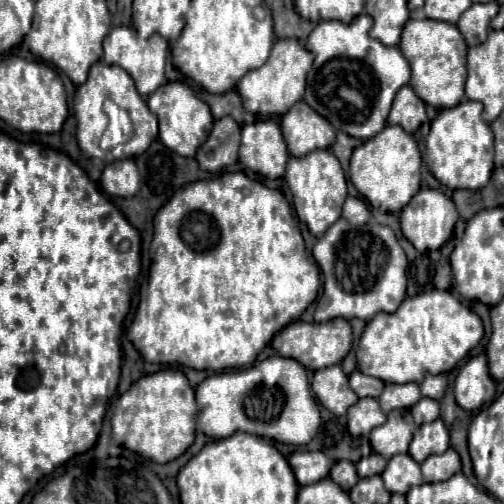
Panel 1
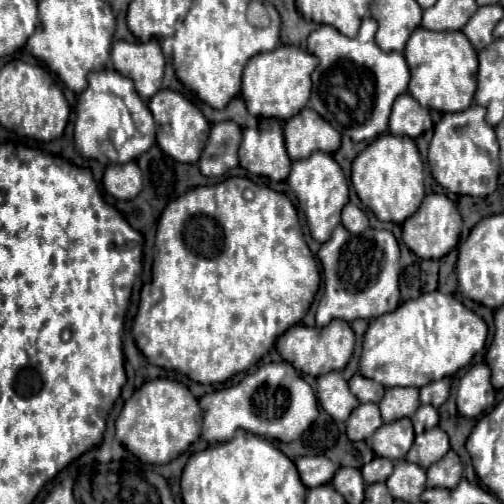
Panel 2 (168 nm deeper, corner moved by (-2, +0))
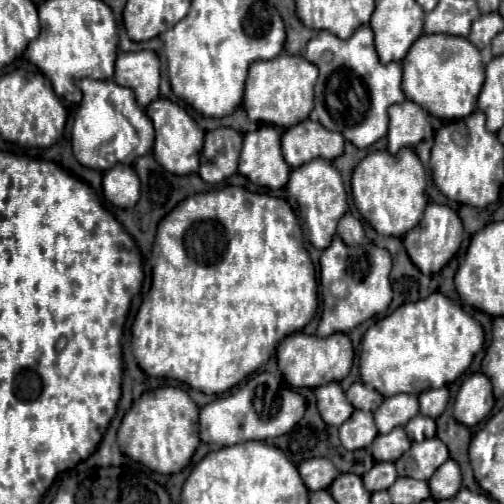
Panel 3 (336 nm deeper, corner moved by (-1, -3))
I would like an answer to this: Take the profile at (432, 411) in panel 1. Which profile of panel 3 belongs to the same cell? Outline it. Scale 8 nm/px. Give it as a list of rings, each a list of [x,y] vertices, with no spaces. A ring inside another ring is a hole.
[[[416,415],[414,419],[410,419],[404,429],[406,429],[410,441],[424,441],[424,439],[430,439],[436,435],[434,419],[428,419],[424,415]]]

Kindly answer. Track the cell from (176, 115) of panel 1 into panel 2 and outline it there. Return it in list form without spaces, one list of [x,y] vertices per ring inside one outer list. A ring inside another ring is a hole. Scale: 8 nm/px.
[[[159,90],[149,100],[149,110],[153,112],[153,116],[159,124],[157,144],[161,146],[161,150],[165,154],[173,156],[173,160],[177,160],[177,162],[195,164],[199,160],[201,148],[205,146],[205,140],[209,138],[209,128],[211,128],[211,124],[201,114],[201,110],[191,100],[187,100],[183,94],[175,92],[175,90]]]

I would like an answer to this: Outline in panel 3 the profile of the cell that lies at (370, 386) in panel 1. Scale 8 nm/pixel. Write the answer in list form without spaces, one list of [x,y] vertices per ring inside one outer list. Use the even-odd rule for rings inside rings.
[[[354,383],[348,391],[346,391],[346,395],[348,395],[348,401],[352,403],[352,407],[354,409],[360,409],[360,411],[376,411],[376,407],[380,407],[380,403],[382,403],[382,395],[376,391],[376,389],[372,389],[372,387],[366,387],[364,383]]]

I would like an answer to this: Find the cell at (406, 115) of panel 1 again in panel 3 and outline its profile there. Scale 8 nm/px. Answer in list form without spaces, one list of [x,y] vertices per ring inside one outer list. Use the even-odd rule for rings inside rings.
[[[412,101],[388,107],[388,153],[396,155],[402,147],[416,147],[420,141],[434,137],[429,114]]]

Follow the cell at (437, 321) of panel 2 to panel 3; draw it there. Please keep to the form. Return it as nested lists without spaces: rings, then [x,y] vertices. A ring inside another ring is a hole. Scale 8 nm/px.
[[[432,293],[426,299],[400,305],[364,333],[360,379],[384,397],[398,393],[420,395],[422,391],[454,383],[470,367],[482,345],[482,325],[442,293]]]

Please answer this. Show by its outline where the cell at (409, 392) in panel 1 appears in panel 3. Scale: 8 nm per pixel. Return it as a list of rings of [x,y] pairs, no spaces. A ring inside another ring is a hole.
[[[406,393],[384,399],[384,403],[374,411],[376,427],[382,435],[392,431],[394,427],[404,427],[404,423],[408,423],[408,419],[416,415],[418,415],[418,397]]]

